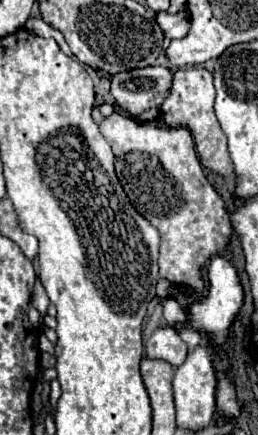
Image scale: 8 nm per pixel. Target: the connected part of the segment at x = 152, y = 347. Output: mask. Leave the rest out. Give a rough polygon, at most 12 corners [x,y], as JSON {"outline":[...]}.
{"outline":[[170,326],[158,328],[146,342],[148,358],[178,368],[188,354]]}

